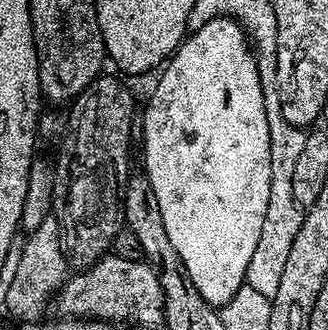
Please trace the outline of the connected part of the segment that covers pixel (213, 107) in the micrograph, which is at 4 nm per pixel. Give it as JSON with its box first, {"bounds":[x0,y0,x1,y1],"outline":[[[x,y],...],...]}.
{"bounds":[142,17,270,307],"outline":[[[215,17],[202,27],[193,30],[183,44],[174,52],[163,66],[160,78],[156,81],[156,90],[148,97],[148,106],[144,109],[144,167],[142,173],[148,177],[150,195],[158,201],[166,232],[170,237],[190,279],[206,303],[221,307],[230,303],[239,288],[242,288],[247,268],[254,256],[254,249],[261,241],[262,223],[265,222],[267,203],[270,201],[270,127],[266,119],[266,103],[262,95],[262,83],[258,79],[257,56],[251,49],[247,34],[235,20],[229,17]]]}

